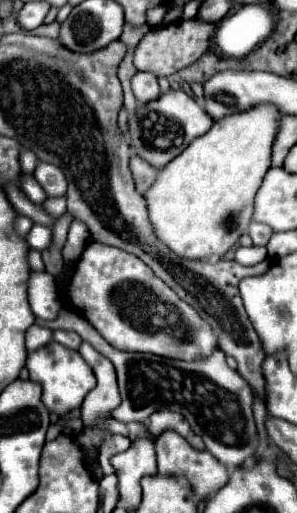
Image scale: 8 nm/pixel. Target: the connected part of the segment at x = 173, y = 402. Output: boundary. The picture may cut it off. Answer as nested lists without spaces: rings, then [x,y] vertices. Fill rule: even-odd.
[[[62,309],[54,321],[36,319],[36,323],[48,329],[76,331],[96,351],[100,351],[104,357],[112,361],[118,373],[118,387],[122,397],[120,407],[112,411],[112,417],[116,421],[144,423],[154,411],[168,409],[168,411],[182,413],[190,421],[192,431],[202,437],[206,449],[222,463],[238,467],[254,455],[254,447],[250,445],[256,433],[256,425],[250,409],[252,389],[240,377],[238,371],[226,365],[224,353],[220,349],[212,351],[212,355],[206,355],[204,359],[196,359],[194,363],[184,363],[178,359],[160,359],[158,355],[152,355],[152,353],[118,351],[112,345],[108,345],[98,335],[98,331],[94,331],[94,327],[88,321],[84,321],[84,317],[80,317],[76,311],[70,311],[70,309]],[[238,441],[240,441],[240,449],[238,449]]]

